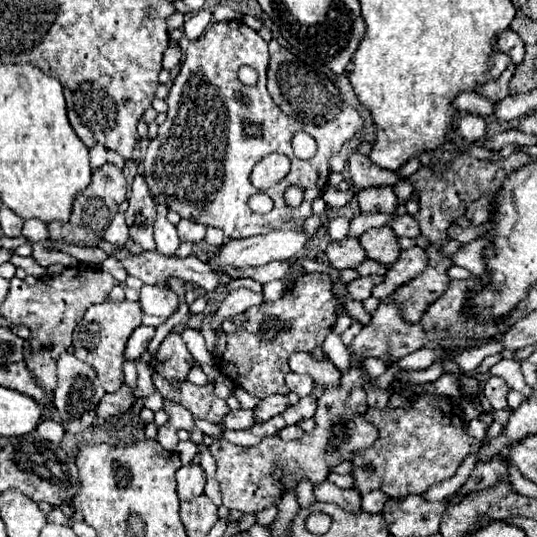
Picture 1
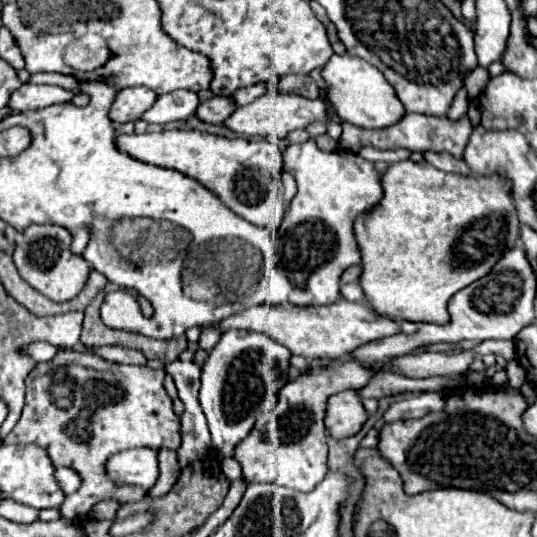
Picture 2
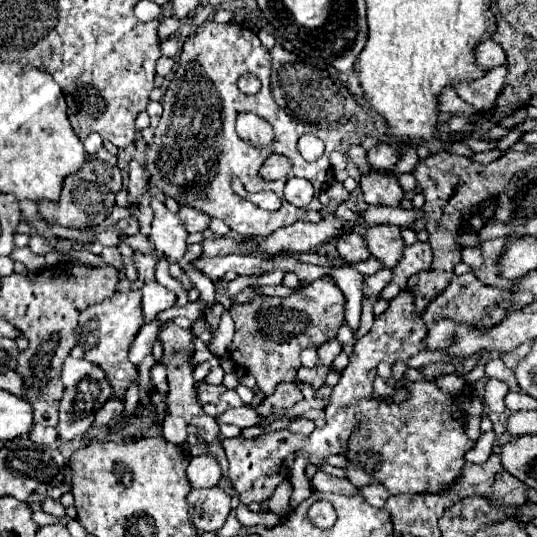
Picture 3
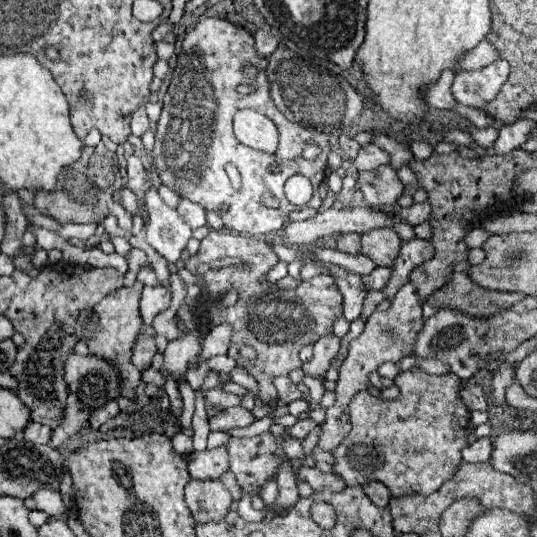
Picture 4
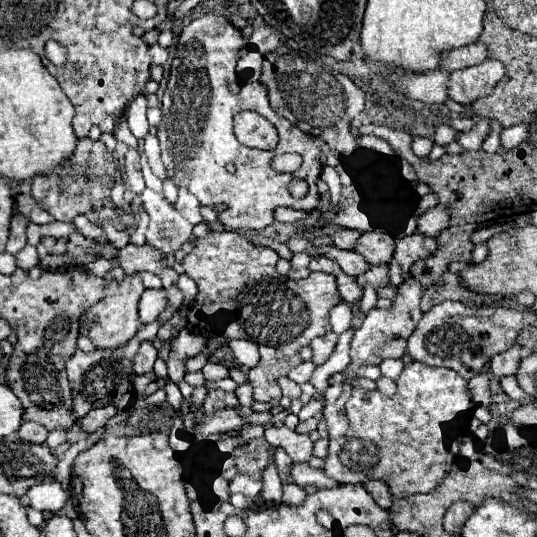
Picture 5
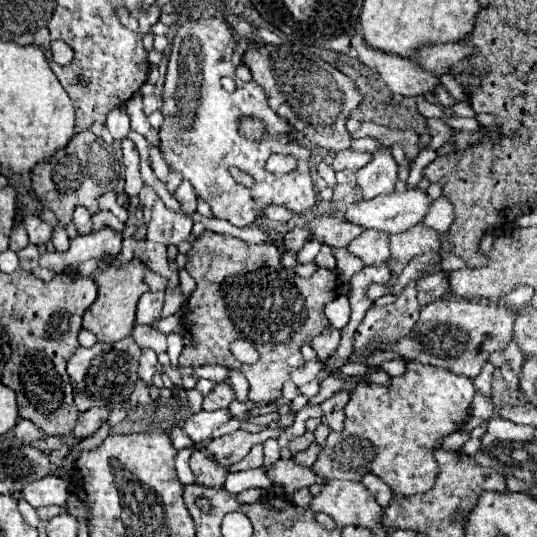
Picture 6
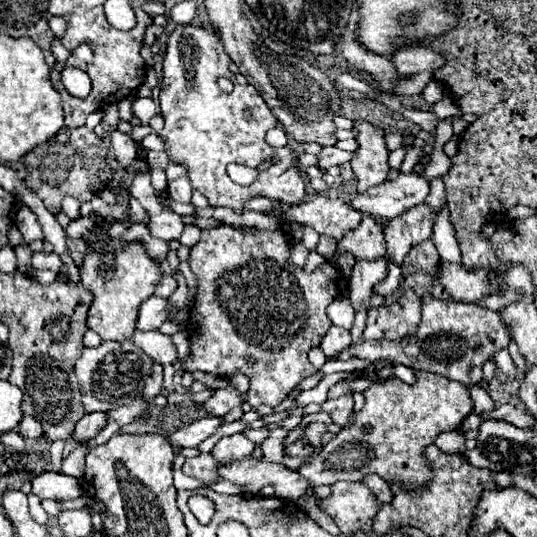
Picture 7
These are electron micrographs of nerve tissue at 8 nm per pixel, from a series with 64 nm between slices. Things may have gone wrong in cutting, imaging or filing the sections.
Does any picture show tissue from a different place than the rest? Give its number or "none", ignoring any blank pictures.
2

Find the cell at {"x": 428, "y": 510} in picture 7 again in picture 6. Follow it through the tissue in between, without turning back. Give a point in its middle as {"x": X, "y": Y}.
{"x": 460, "y": 482}

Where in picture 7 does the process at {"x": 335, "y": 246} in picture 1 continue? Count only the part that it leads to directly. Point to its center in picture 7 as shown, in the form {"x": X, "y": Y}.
{"x": 325, "y": 214}

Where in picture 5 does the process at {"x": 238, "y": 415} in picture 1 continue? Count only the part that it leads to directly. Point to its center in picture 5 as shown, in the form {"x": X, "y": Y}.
{"x": 227, "y": 420}

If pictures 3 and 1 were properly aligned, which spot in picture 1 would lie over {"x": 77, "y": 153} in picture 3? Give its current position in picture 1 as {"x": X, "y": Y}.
{"x": 82, "y": 162}

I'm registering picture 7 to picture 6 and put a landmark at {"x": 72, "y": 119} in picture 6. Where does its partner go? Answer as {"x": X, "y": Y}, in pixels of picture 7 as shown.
{"x": 64, "y": 117}

